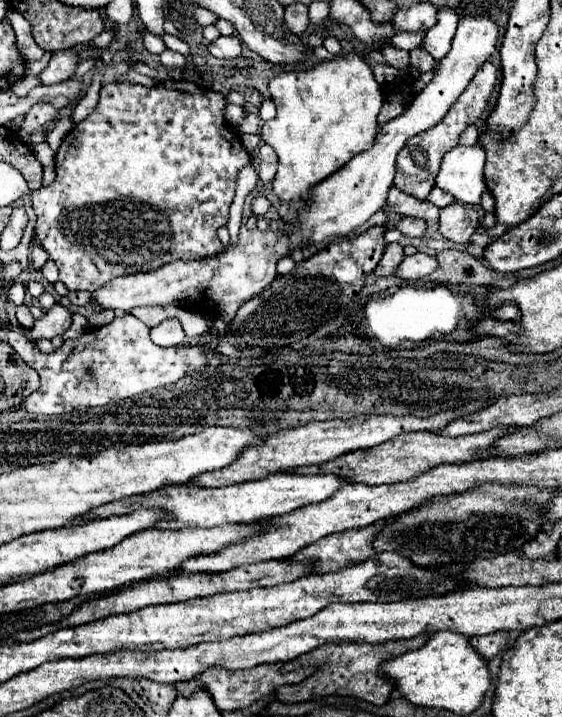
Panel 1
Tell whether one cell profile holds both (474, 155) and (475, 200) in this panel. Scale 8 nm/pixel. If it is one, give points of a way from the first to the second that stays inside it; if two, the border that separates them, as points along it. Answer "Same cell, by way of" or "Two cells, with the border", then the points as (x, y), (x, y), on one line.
Same cell, by way of (469, 178)

